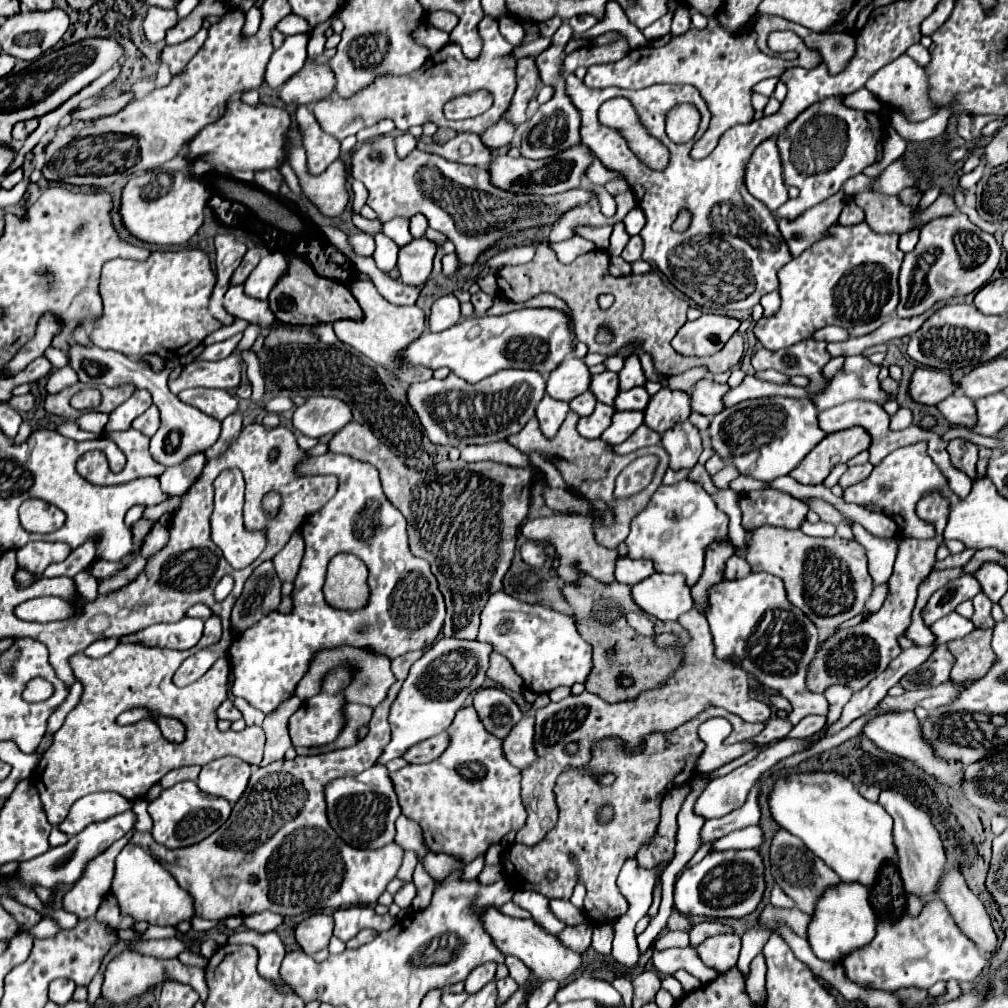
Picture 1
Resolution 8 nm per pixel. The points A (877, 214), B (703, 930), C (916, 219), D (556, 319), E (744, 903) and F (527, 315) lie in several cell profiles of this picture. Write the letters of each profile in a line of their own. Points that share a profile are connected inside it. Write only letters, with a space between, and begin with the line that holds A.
A C
B
D F
E

